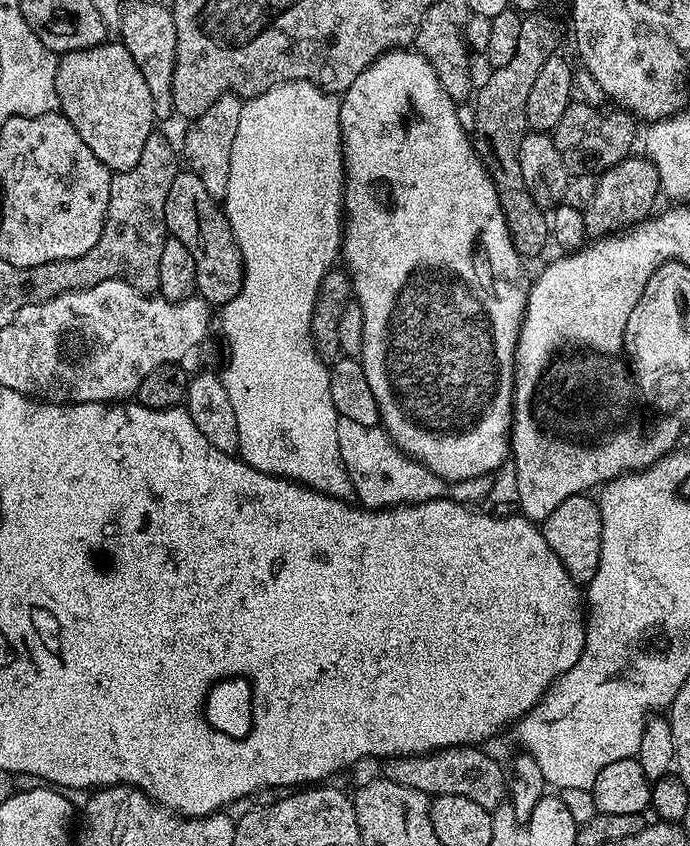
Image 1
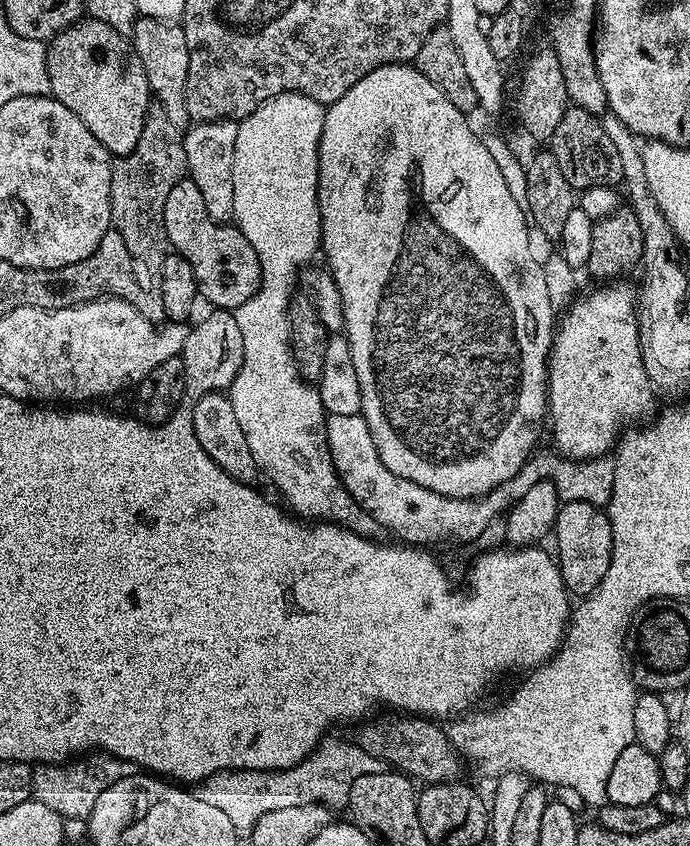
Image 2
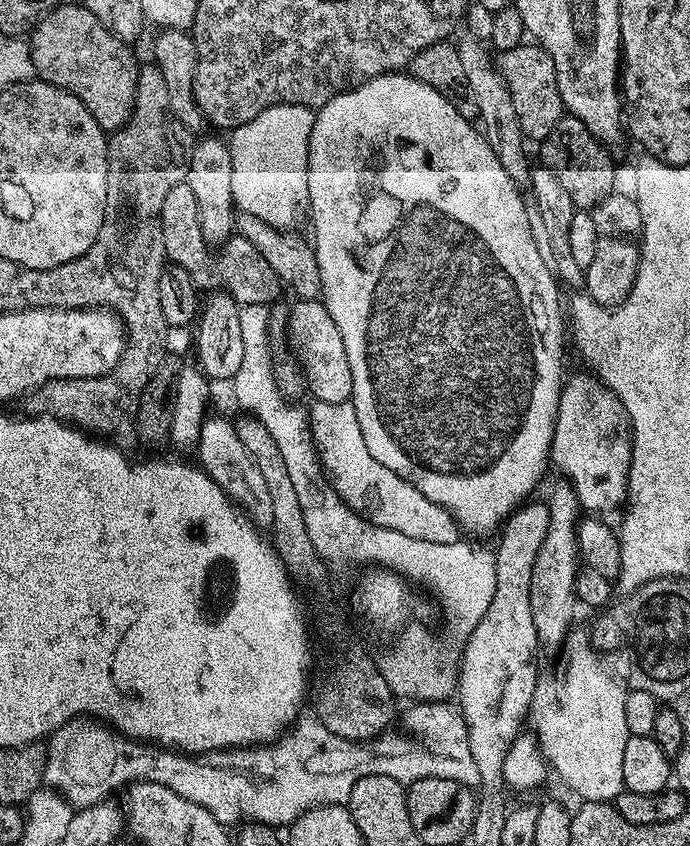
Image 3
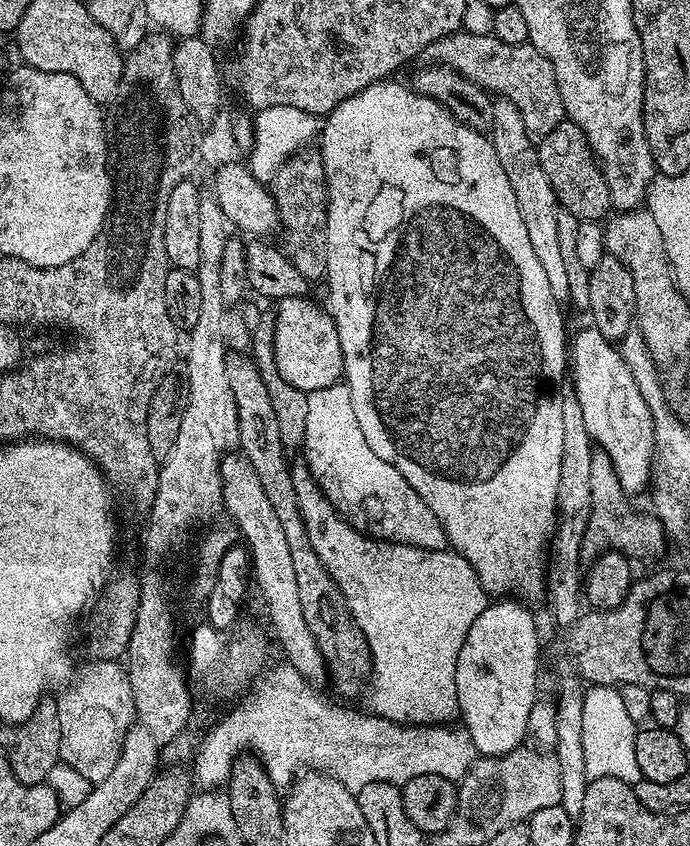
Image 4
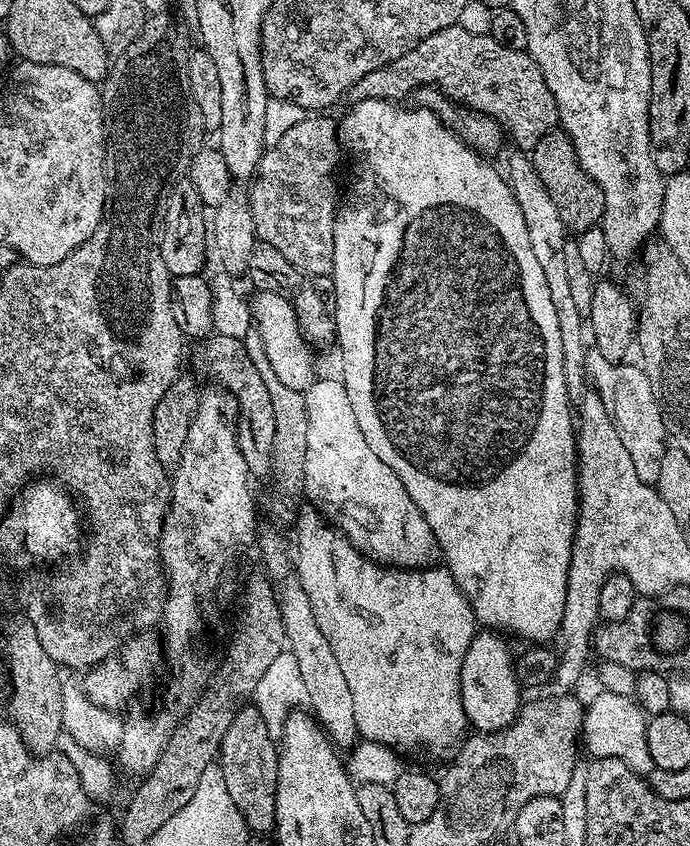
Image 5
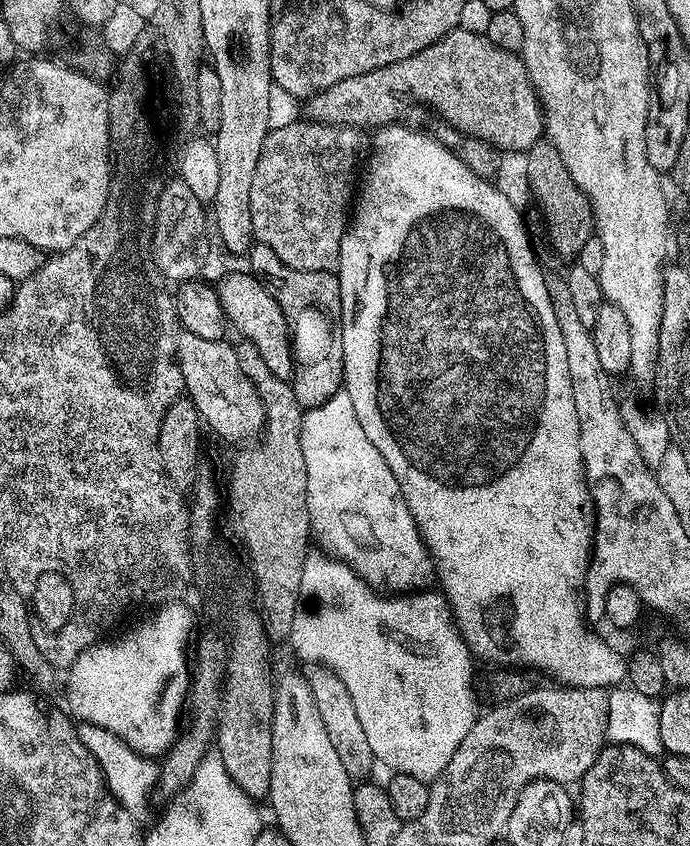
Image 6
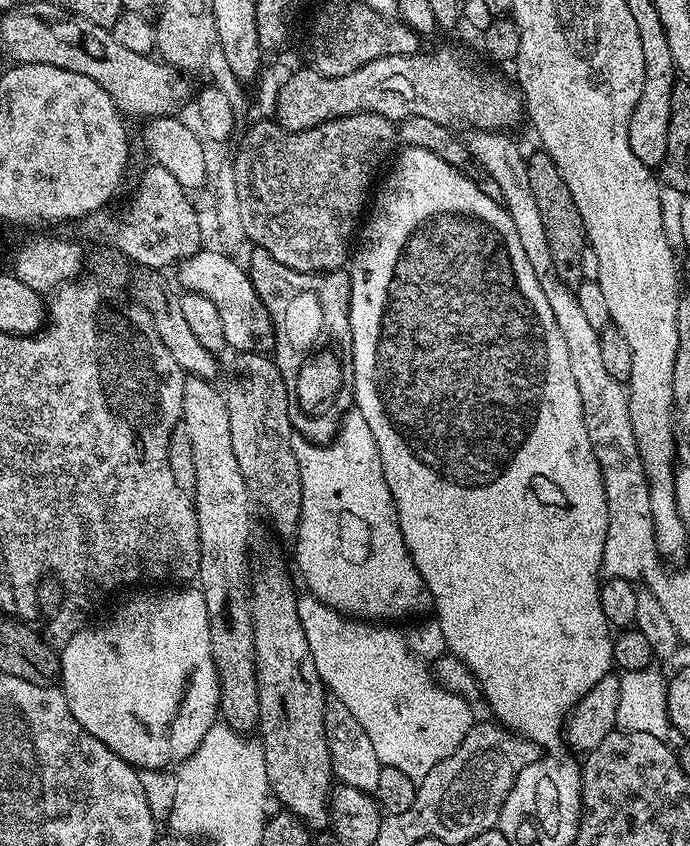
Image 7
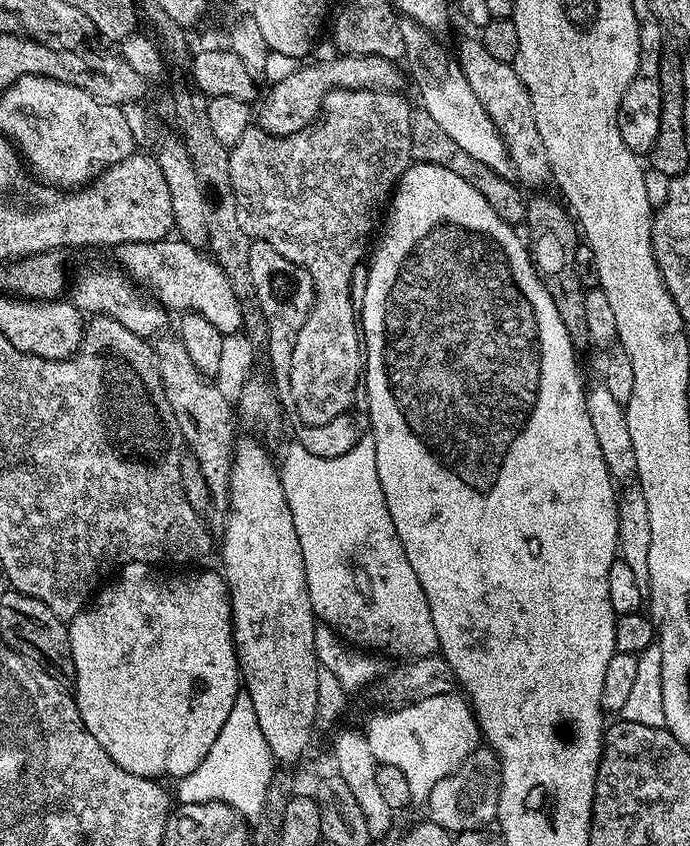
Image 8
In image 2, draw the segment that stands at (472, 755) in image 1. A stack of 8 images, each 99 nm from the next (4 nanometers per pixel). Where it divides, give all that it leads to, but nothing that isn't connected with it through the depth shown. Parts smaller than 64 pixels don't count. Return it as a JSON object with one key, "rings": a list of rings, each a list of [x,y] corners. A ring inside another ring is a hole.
{"rings":[[[388,714],[385,720],[380,720],[377,724],[372,724],[369,728],[360,728],[354,736],[354,743],[372,756],[377,756],[385,765],[391,766],[393,769],[399,770],[405,776],[411,778],[413,781],[423,782],[425,785],[429,784],[447,784],[455,781],[456,776],[460,772],[460,760],[455,748],[452,747],[448,740],[447,733],[439,728],[439,723],[433,722],[428,718],[421,718],[415,714]]]}

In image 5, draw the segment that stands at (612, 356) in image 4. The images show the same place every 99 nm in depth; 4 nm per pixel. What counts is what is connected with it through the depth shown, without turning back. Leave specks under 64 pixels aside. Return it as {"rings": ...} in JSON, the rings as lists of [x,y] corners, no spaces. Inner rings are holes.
{"rings":[[[592,348],[586,354],[586,373],[596,395],[608,408],[616,428],[622,434],[622,442],[625,443],[626,450],[630,453],[638,478],[654,486],[663,477],[662,466],[666,456],[666,446],[668,447],[664,413],[643,367],[628,363],[606,359],[595,348]]]}

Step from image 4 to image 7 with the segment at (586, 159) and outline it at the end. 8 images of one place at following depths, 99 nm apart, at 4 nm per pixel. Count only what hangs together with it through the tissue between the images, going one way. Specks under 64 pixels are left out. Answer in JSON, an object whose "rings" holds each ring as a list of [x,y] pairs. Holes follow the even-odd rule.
{"rings":[[[537,150],[533,156],[527,157],[526,175],[530,178],[530,190],[534,193],[534,199],[538,202],[538,210],[542,213],[542,222],[546,225],[546,238],[550,238],[550,254],[554,254],[554,267],[558,278],[566,285],[575,286],[584,280],[582,272],[582,252],[586,247],[588,232],[582,222],[582,214],[578,214],[578,206],[570,194],[570,186],[558,174],[558,166],[554,166],[554,158],[550,158],[548,153]]]}

